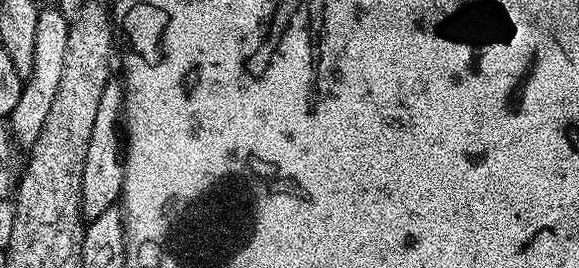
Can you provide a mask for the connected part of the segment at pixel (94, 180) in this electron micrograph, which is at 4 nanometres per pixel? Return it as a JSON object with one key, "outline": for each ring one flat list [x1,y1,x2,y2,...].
{"outline":[[112,77,104,85,104,94,100,97,100,105,96,109,96,118,92,124,92,137,88,137,88,153,84,153,84,177,80,177,83,220,100,217,104,209,115,206,122,198,125,110,126,89,123,80]]}

